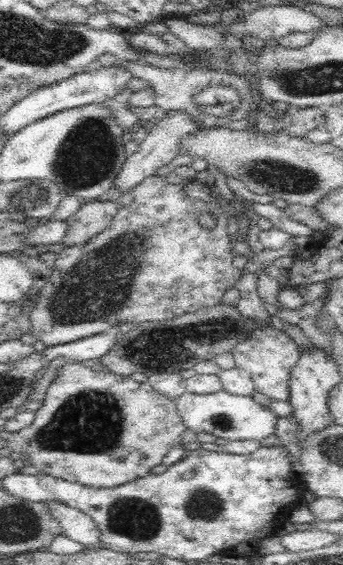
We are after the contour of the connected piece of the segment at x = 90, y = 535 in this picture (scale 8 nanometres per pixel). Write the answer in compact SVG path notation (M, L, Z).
M44 501L50 508L52 515L60 522L62 531L66 537L80 543L84 548L96 548L102 537L102 530L96 526L96 522L84 512L68 507L57 501Z

